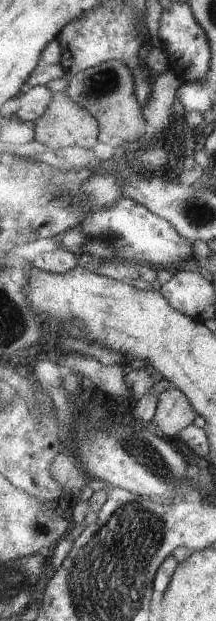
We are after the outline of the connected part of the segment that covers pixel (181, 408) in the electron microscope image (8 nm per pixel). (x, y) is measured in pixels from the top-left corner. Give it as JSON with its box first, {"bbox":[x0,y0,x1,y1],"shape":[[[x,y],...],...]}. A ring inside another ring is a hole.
{"bbox":[152,387,199,439],"shape":[[[174,387],[164,390],[158,395],[156,411],[152,414],[152,422],[157,425],[156,429],[165,436],[167,439],[174,438],[178,432],[182,432],[184,428],[194,424],[196,416],[199,414],[196,412],[194,405],[190,402],[190,399],[182,392],[182,390]]]}

